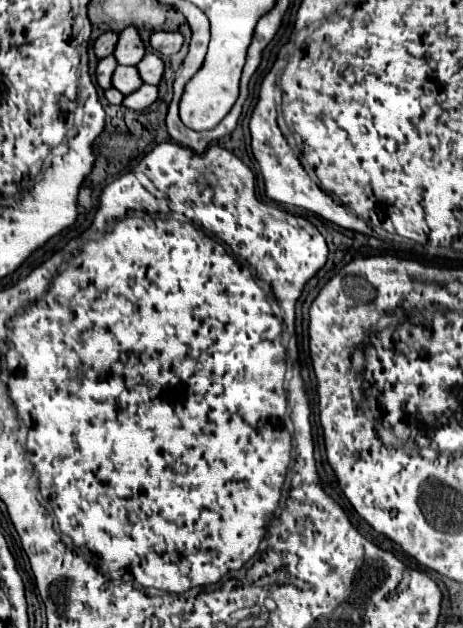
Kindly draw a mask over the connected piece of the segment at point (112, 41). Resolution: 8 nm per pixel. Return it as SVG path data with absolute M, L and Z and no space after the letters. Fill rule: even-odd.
M112 31L102 33L102 35L94 41L94 53L96 53L96 57L102 59L102 57L112 55L112 51L114 51L114 47L116 47L116 41L118 41L118 33L112 33Z

